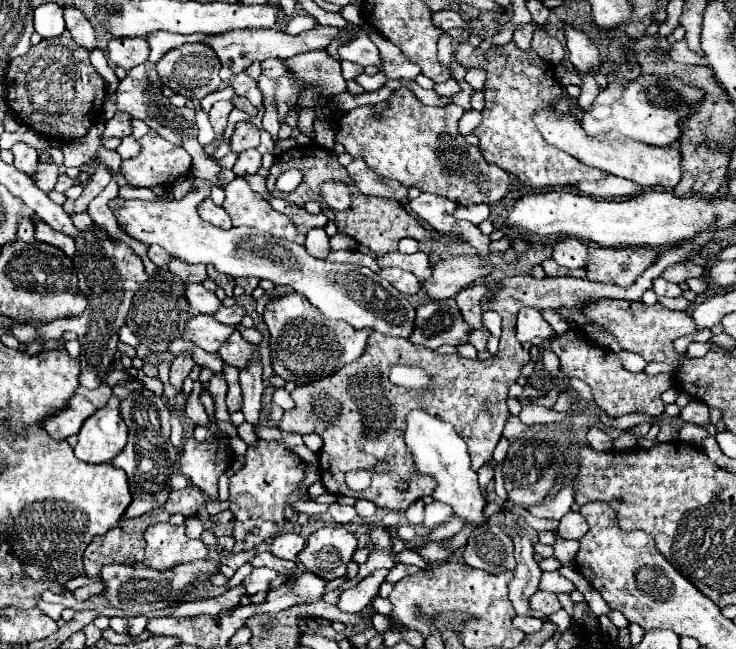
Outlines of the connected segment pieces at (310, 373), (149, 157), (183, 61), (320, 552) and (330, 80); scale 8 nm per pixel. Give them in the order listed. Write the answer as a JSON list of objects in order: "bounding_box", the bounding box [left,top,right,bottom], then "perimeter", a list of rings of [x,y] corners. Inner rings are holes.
[{"bounding_box":[263,293,369,385],"perimeter":[[[299,293],[271,299],[263,311],[263,321],[271,333],[269,345],[273,369],[281,379],[293,381],[295,385],[305,385],[329,377],[345,367],[345,363],[359,359],[369,337],[369,329],[355,329],[345,321],[327,319],[317,307],[309,303],[309,299]]]},{"bounding_box":[121,129,189,189],"perimeter":[[[153,129],[145,137],[141,137],[139,143],[139,157],[121,163],[121,175],[131,187],[151,189],[155,185],[171,185],[177,177],[189,173],[189,153],[179,151],[179,147],[159,137]]]},{"bounding_box":[155,43,221,99],"perimeter":[[[185,43],[179,49],[171,49],[161,57],[161,61],[155,67],[159,81],[187,99],[203,99],[221,87],[221,63],[217,55],[213,55],[213,49],[205,47],[203,43]]]},{"bounding_box":[297,527,357,581],"perimeter":[[[323,527],[315,531],[307,547],[297,555],[299,563],[323,581],[333,581],[347,573],[347,563],[357,549],[357,539],[345,527]]]},{"bounding_box":[285,51,347,99],"perimeter":[[[327,51],[295,55],[287,59],[285,65],[295,79],[299,79],[309,87],[315,87],[325,99],[331,99],[347,91],[347,81],[341,75],[341,65],[339,61],[329,57]]]}]

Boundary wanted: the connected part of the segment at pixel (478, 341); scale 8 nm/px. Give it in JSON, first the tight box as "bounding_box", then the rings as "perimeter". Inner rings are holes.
{"bounding_box":[469,327,491,351],"perimeter":[[[485,327],[473,330],[469,336],[469,342],[477,349],[477,351],[486,350],[487,339],[491,335]]]}

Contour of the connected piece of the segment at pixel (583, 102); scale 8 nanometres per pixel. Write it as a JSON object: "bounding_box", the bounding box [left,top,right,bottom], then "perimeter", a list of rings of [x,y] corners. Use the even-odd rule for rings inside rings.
{"bounding_box":[577,75,599,109],"perimeter":[[[585,75],[583,77],[583,85],[581,85],[581,97],[577,99],[579,107],[587,109],[593,103],[593,99],[597,97],[597,93],[599,93],[599,87],[595,83],[595,77],[593,75]]]}

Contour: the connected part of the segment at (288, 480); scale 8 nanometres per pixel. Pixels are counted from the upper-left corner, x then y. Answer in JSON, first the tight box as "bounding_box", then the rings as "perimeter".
{"bounding_box":[229,439,303,551],"perimeter":[[[259,439],[257,447],[249,447],[245,455],[245,465],[241,471],[237,471],[231,477],[229,485],[229,509],[235,513],[233,521],[233,535],[235,535],[235,549],[239,551],[251,551],[257,549],[261,543],[265,543],[269,537],[275,537],[283,525],[283,507],[287,501],[287,495],[297,489],[297,485],[303,479],[303,461],[293,459],[293,449],[279,441],[265,441]]]}

